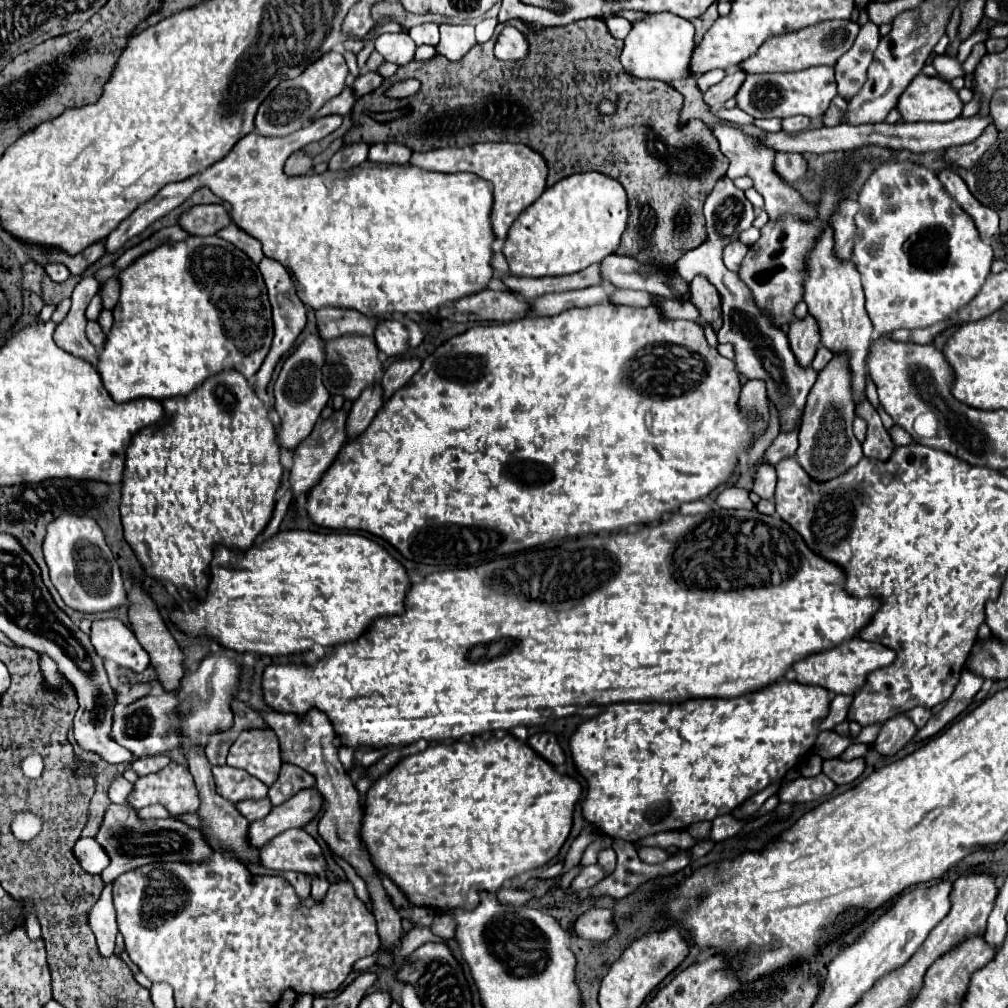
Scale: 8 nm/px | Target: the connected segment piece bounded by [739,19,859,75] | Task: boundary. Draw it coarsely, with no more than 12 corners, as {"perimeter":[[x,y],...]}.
{"perimeter":[[821,21],[767,39],[745,73],[835,65],[859,25]]}

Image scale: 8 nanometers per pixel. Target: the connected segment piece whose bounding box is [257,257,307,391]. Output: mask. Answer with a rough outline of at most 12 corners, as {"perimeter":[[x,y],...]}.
{"perimeter":[[281,263],[259,265],[273,307],[271,351],[257,373],[267,387],[277,361],[303,331],[305,305]]}

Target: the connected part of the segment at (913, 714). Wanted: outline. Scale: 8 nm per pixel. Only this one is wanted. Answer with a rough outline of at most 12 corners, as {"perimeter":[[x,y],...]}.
{"perimeter":[[915,707],[905,715],[917,725],[925,727],[931,717],[931,709]]}

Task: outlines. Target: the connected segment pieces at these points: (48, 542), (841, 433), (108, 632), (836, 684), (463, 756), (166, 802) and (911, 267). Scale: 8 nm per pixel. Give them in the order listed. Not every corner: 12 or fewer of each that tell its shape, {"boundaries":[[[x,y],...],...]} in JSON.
{"boundaries":[[[91,517],[51,521],[43,555],[69,607],[127,601],[121,569]],[[847,357],[817,375],[795,453],[817,483],[863,459]],[[99,619],[91,643],[99,657],[139,673],[147,651],[119,619]],[[855,637],[799,659],[803,685],[851,695],[895,651]],[[513,735],[401,759],[365,795],[415,907],[563,847],[581,785]],[[187,765],[139,777],[127,803],[159,803],[170,816],[199,809]],[[935,171],[863,183],[851,259],[875,339],[945,321],[993,249]]]}

